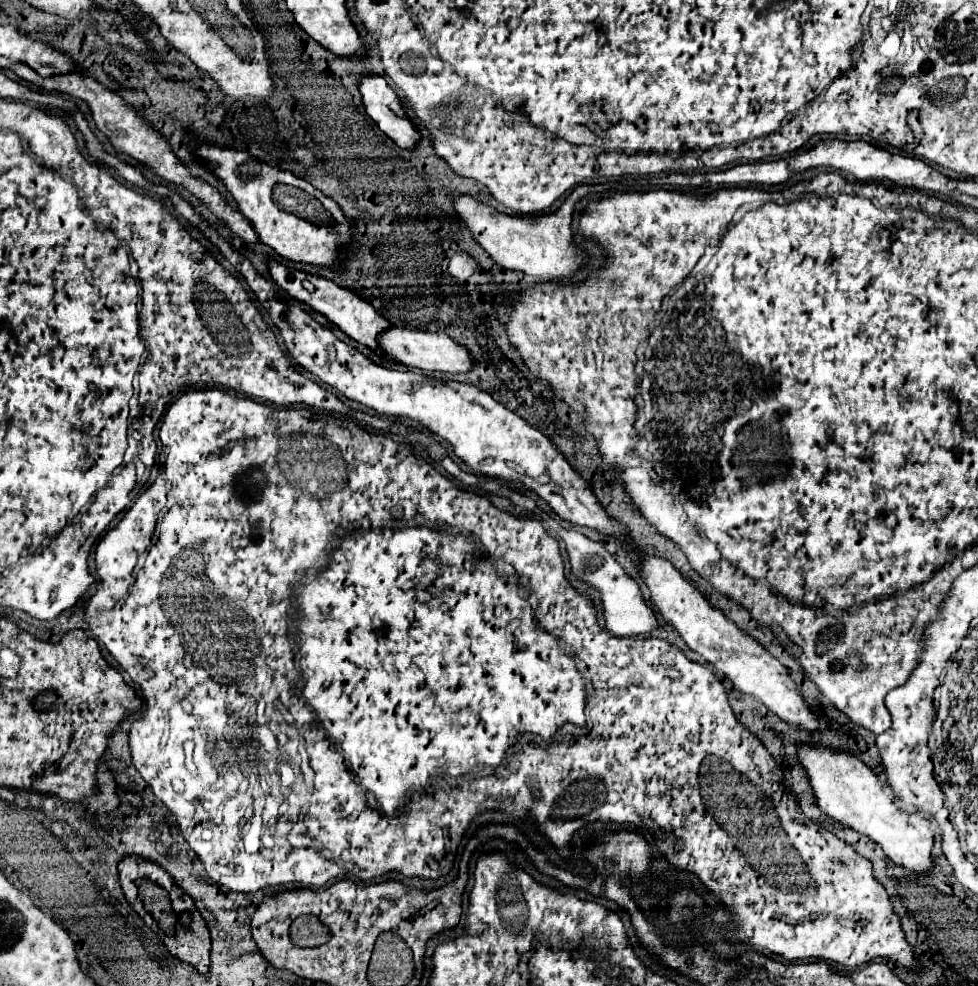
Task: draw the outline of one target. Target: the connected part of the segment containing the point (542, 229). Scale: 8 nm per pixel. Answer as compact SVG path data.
M578 187L564 199L558 211L546 215L530 215L530 217L500 213L490 205L480 203L474 195L448 195L448 199L454 207L454 217L466 225L466 229L476 239L476 243L498 265L502 265L504 269L524 271L540 279L560 279L560 277L570 277L586 261L586 257L574 249L572 231L570 231L572 211L582 195L586 195L586 189Z

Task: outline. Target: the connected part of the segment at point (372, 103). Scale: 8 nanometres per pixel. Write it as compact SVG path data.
M370 73L360 77L360 93L370 119L400 147L414 147L418 131L402 111L398 95L388 87L384 77Z

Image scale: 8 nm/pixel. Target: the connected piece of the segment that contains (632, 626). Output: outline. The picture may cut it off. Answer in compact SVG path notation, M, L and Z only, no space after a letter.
M542 513L542 517L544 517L546 529L554 537L560 537L564 541L568 557L570 557L570 571L572 571L572 575L576 575L580 581L584 581L588 587L594 587L600 593L606 629L612 635L616 635L616 637L634 637L634 635L650 633L656 627L654 613L646 605L646 601L642 599L638 583L630 575L624 573L624 569L616 563L616 559L598 541L592 541L592 539L588 539L586 535L582 535L578 531L568 531L568 529L560 527L558 523L554 523L544 513Z

